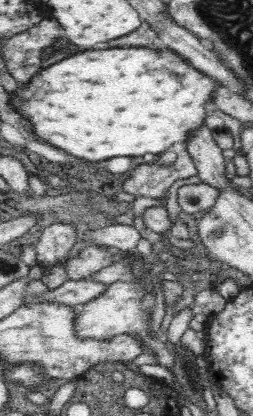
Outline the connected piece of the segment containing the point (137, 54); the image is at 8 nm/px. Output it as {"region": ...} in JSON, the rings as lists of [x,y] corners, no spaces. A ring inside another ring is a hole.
{"region":[[[158,43],[152,46],[111,47],[108,49],[100,46],[100,48],[93,50],[80,51],[74,57],[68,57],[68,59],[44,69],[26,87],[26,91],[20,91],[20,95],[16,99],[16,105],[18,105],[18,109],[22,109],[26,113],[26,117],[32,119],[38,137],[48,139],[50,143],[54,143],[56,147],[60,147],[64,151],[70,151],[70,153],[74,153],[78,157],[86,157],[86,159],[94,159],[94,161],[112,159],[112,157],[118,157],[118,155],[130,155],[134,159],[139,157],[139,160],[141,160],[141,157],[146,155],[146,153],[161,154],[168,150],[169,147],[172,147],[174,143],[186,143],[190,139],[190,133],[198,131],[204,125],[204,120],[208,117],[208,105],[212,105],[212,102],[214,102],[214,93],[216,93],[218,85],[220,83],[216,83],[212,77],[208,77],[202,71],[198,71],[190,61],[178,55],[174,50]]]}

